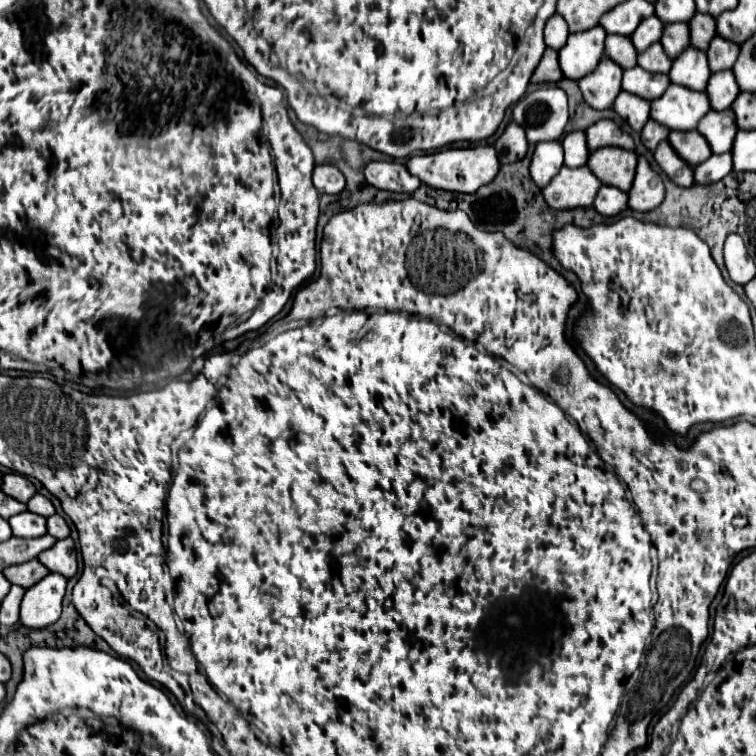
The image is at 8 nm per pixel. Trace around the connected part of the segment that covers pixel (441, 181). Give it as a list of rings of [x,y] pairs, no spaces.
[[[478,145],[468,149],[442,149],[436,153],[412,157],[406,165],[408,165],[408,171],[412,171],[412,175],[416,175],[422,183],[434,189],[460,191],[460,193],[476,191],[478,187],[490,183],[500,171],[500,159],[494,145]]]

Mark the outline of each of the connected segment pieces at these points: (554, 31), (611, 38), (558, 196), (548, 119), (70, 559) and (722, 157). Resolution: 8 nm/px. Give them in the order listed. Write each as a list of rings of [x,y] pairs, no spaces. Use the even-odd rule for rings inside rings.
[[[556,13],[556,15],[552,15],[552,17],[546,21],[544,41],[546,41],[548,47],[552,47],[552,49],[558,51],[560,47],[564,47],[568,35],[570,35],[570,31],[568,31],[568,23],[564,21],[562,15]]]
[[[608,35],[606,39],[606,55],[616,61],[622,69],[638,65],[638,51],[630,37],[626,35]]]
[[[588,165],[584,167],[562,167],[560,173],[544,187],[544,199],[554,209],[572,209],[572,207],[590,207],[596,199],[598,189],[602,187],[600,179],[592,175]]]
[[[544,87],[516,103],[514,121],[526,129],[530,143],[558,141],[568,123],[568,95],[560,87]]]
[[[72,537],[60,539],[54,547],[50,547],[48,551],[42,551],[42,555],[38,557],[50,571],[62,573],[64,577],[74,577],[78,571],[78,555],[74,549],[74,541]]]
[[[732,153],[712,155],[708,161],[694,167],[694,181],[696,183],[714,183],[720,181],[724,175],[732,171]]]

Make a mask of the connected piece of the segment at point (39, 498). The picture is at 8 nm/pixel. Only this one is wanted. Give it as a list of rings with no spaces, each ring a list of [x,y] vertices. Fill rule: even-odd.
[[[36,493],[36,495],[28,501],[28,511],[38,513],[38,515],[42,515],[42,517],[50,517],[50,515],[54,515],[54,513],[56,513],[56,509],[54,509],[52,501],[50,501],[48,497],[40,495],[40,493]]]

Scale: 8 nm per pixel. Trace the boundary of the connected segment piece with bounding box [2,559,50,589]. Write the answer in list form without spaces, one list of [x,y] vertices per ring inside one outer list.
[[[32,559],[28,563],[22,563],[22,565],[16,565],[16,567],[6,567],[2,573],[6,575],[6,579],[12,585],[20,585],[20,587],[28,589],[34,583],[38,583],[40,579],[44,579],[50,571],[38,559]]]

